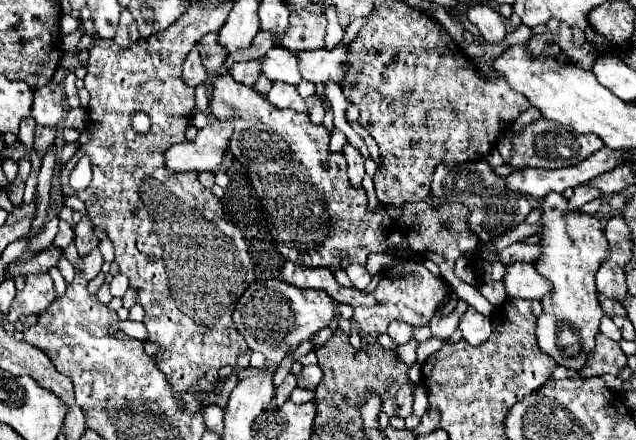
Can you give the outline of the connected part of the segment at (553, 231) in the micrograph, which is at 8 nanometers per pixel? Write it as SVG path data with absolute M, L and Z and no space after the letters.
M550 193L542 201L542 253L536 259L536 269L552 283L552 295L542 299L542 315L538 317L536 339L542 353L550 355L558 365L580 371L596 347L596 335L600 333L602 307L596 291L596 271L610 255L606 237L602 233L602 225L596 217L568 211L568 201L560 193Z

